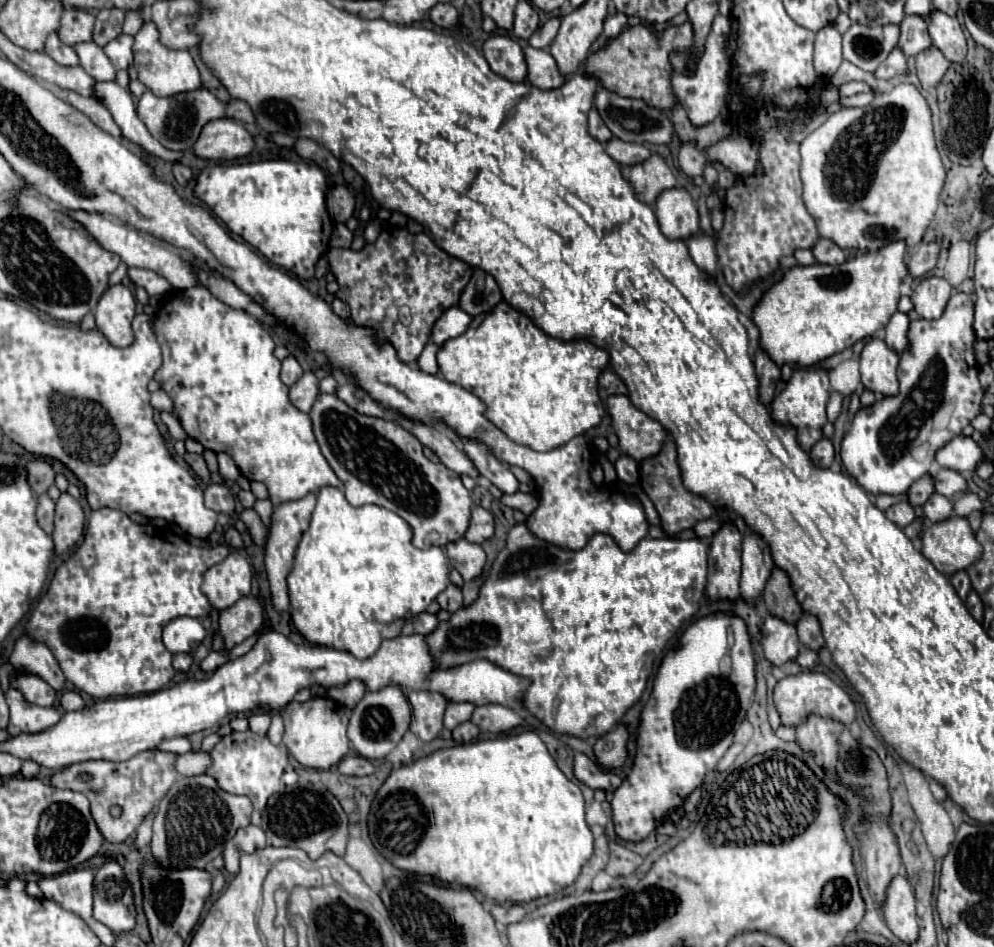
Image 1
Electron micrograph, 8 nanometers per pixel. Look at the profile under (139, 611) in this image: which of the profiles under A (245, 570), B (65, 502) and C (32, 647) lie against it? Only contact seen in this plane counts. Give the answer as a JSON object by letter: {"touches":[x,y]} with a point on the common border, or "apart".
{"A":{"touches":[203,579]},"B":{"touches":[82,537]},"C":{"touches":[50,651]}}

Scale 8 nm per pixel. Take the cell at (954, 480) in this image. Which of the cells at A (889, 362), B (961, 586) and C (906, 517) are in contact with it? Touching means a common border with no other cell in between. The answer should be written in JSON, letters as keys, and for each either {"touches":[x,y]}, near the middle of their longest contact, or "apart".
{"A":"apart","B":"apart","C":"apart"}

